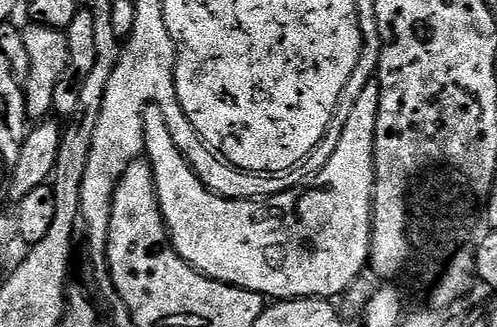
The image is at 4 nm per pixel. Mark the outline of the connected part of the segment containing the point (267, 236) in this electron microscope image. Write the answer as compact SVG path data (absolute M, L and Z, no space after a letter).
M373 80L366 84L366 89L358 96L354 103L354 109L350 111L346 119L346 128L342 128L342 137L338 139L338 148L330 156L328 163L319 167L316 173L316 186L296 186L293 190L281 189L279 192L261 197L259 200L245 200L243 198L223 198L213 194L205 188L202 180L192 170L187 160L178 152L178 144L174 144L174 136L170 136L170 128L166 125L166 116L162 116L162 108L151 104L144 107L144 148L143 157L152 168L156 195L160 211L164 217L164 226L168 230L168 236L172 247L182 256L182 260L190 263L200 274L207 278L213 278L219 282L225 282L231 286L237 286L243 290L249 290L255 294L264 295L268 300L291 300L293 298L323 298L325 300L335 299L335 294L343 295L361 277L360 274L369 265L368 253L370 252L370 240L372 239L372 189L374 188L374 140L376 139L376 125L378 124L378 100L380 99L380 83Z

